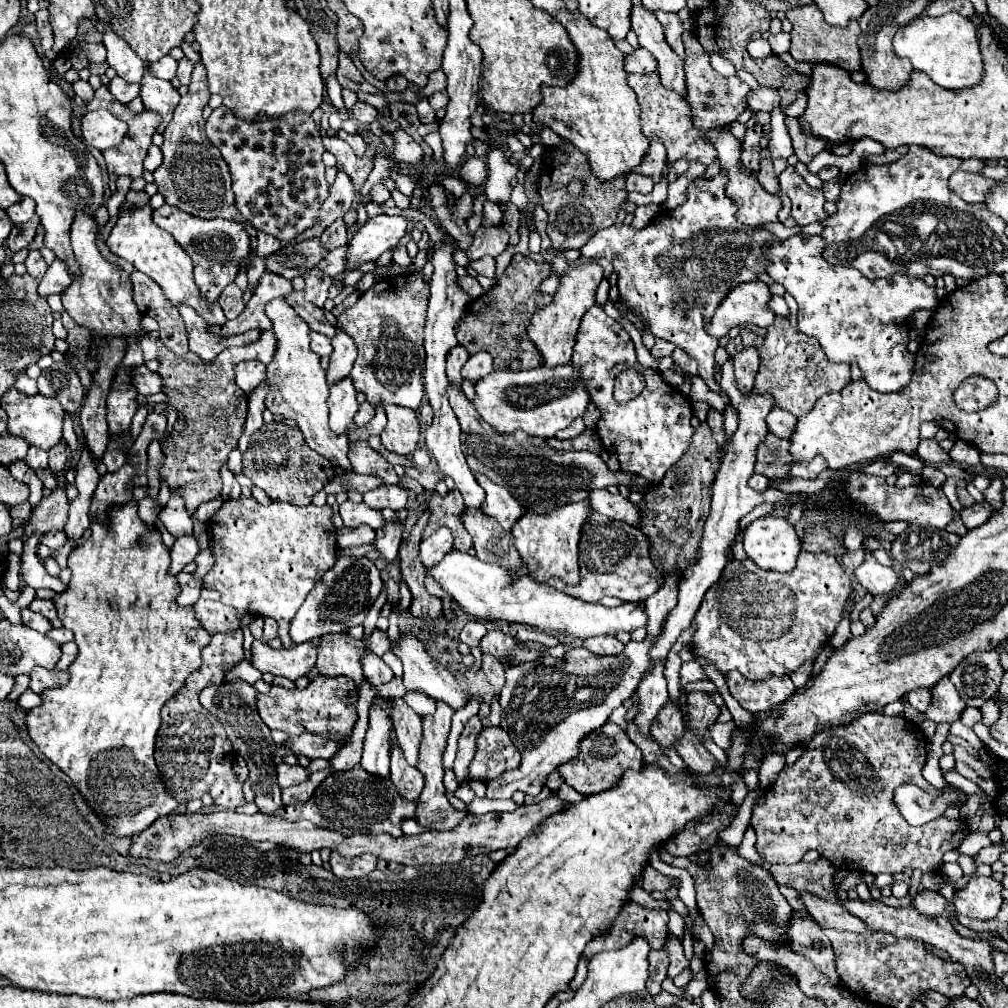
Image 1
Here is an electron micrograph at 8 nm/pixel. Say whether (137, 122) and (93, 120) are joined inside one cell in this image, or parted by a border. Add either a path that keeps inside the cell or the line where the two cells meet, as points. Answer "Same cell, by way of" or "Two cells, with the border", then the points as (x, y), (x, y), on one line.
Two cells, with the border (86, 110), (107, 109), (118, 119), (125, 121), (128, 126), (126, 138), (119, 145), (103, 152)

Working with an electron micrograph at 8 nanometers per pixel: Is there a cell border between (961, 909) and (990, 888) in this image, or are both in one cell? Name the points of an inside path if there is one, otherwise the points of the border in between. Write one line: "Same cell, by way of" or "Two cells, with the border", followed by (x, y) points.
Same cell, by way of (979, 900)

